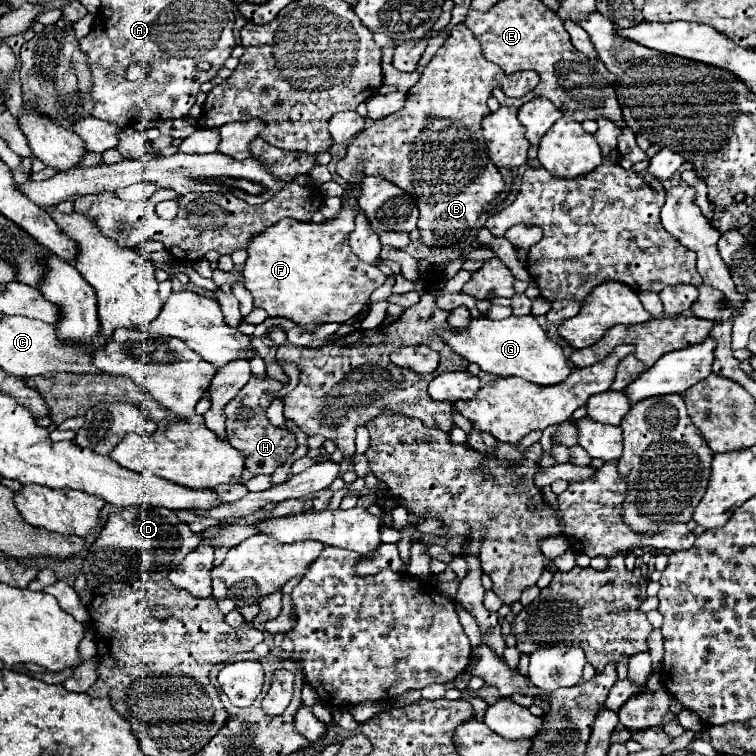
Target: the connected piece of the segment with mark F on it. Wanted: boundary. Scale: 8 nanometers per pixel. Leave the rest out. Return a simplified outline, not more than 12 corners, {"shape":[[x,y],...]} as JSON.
{"shape":[[354,210],[282,218],[248,246],[256,308],[304,330],[384,284],[348,244]]}

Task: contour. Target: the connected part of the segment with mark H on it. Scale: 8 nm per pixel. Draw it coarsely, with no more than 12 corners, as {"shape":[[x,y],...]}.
{"shape":[[252,376],[226,406],[226,438],[270,476],[296,450],[266,408],[282,384]]}

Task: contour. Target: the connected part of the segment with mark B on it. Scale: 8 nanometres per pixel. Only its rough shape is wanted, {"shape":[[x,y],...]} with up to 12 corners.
{"shape":[[466,28],[336,164],[452,246],[504,190],[480,130],[506,74]]}

